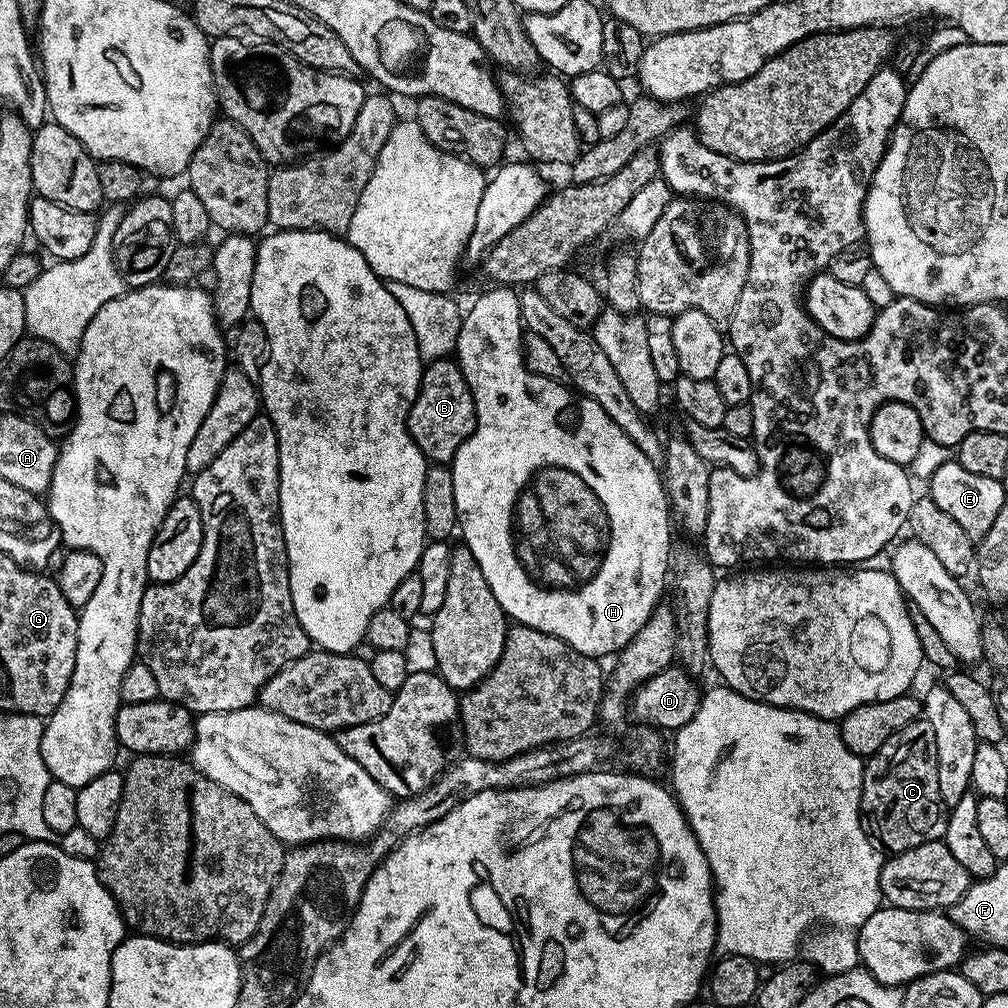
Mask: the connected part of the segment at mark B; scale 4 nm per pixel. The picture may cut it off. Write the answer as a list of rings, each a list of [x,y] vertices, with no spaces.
[[[455,359],[429,363],[420,374],[420,389],[408,412],[408,432],[425,460],[432,464],[451,465],[458,446],[476,429],[476,407],[464,371]]]

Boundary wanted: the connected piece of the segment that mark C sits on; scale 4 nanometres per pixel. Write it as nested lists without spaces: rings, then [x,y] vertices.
[[[921,718],[902,726],[898,734],[890,734],[882,742],[882,750],[867,757],[860,815],[868,835],[888,854],[944,839],[948,812],[940,800],[938,746],[934,742],[934,726],[928,720]]]

